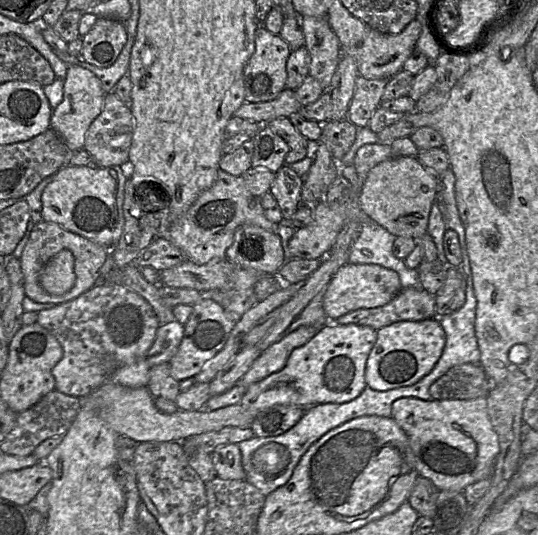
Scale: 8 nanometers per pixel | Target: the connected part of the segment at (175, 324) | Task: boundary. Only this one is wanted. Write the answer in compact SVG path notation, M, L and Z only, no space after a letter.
M177 320L160 324L154 342L146 354L150 366L168 364L178 350L184 326Z

